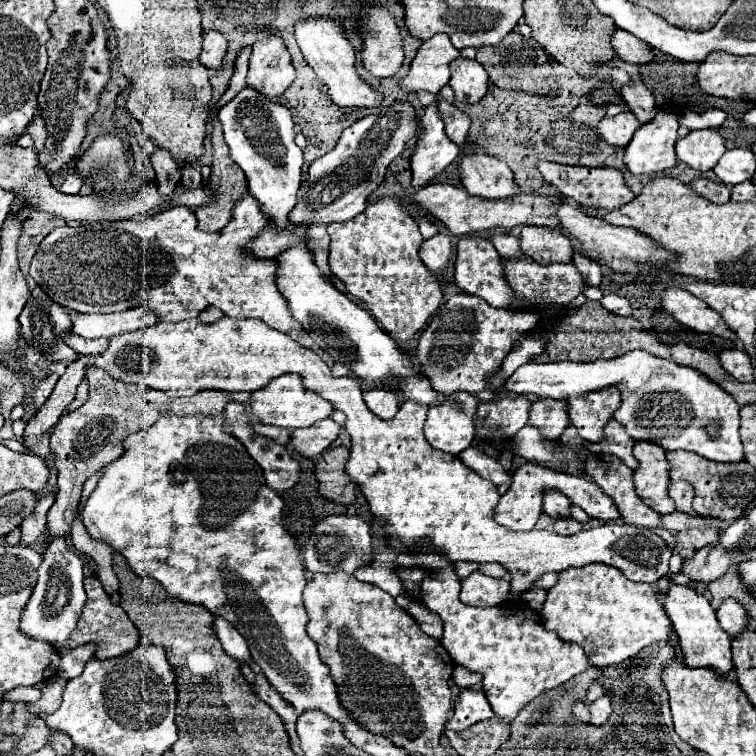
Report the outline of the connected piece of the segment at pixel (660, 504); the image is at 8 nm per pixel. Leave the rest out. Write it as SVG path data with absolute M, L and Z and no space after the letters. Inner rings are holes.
M635 442L633 456L639 462L633 470L637 496L659 514L673 512L673 500L667 496L669 464L665 460L665 452L651 442Z

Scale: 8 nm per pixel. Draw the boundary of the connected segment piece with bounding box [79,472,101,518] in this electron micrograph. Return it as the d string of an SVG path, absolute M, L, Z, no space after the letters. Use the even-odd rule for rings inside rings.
M97 472L97 476L93 476L93 478L89 478L84 484L83 490L82 490L82 496L81 496L81 501L79 504L79 516L82 518L82 511L85 505L85 502L87 500L87 496L93 492L93 486L97 484L97 480L99 480L99 474L101 472Z

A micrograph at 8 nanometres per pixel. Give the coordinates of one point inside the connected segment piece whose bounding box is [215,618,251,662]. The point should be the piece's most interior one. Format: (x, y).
(234, 644)

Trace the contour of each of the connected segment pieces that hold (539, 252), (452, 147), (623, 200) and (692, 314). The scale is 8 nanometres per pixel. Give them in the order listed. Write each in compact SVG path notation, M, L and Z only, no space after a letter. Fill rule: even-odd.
M523 226L521 250L539 264L571 262L573 258L571 240L559 230L549 230L541 226Z
M437 102L427 106L421 124L423 132L419 134L415 154L411 156L413 188L431 184L431 180L443 174L445 168L461 154L461 148L451 142L443 130L443 120L439 116Z
M541 162L539 170L547 184L553 184L565 198L573 198L585 208L617 210L635 198L635 194L627 188L623 174L617 168L583 168L583 166L563 166L553 162Z
M669 288L661 294L661 300L663 300L663 310L669 312L675 320L685 324L687 328L695 332L705 332L705 334L737 340L737 334L729 330L725 320L715 310L705 306L705 302L689 294L687 290Z

